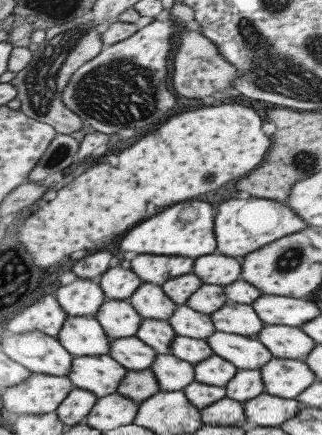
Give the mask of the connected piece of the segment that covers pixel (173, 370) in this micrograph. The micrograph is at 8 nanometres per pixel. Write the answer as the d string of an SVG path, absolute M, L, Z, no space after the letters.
M156 355L152 367L149 368L152 369L152 373L160 385L159 391L180 391L194 377L192 365L180 361L172 355Z

